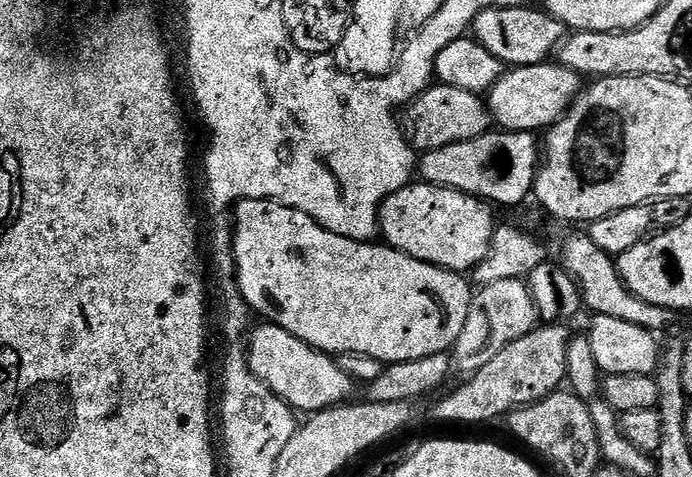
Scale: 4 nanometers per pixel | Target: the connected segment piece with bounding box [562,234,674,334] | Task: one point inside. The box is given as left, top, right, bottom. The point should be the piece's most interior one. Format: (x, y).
(602, 290)

